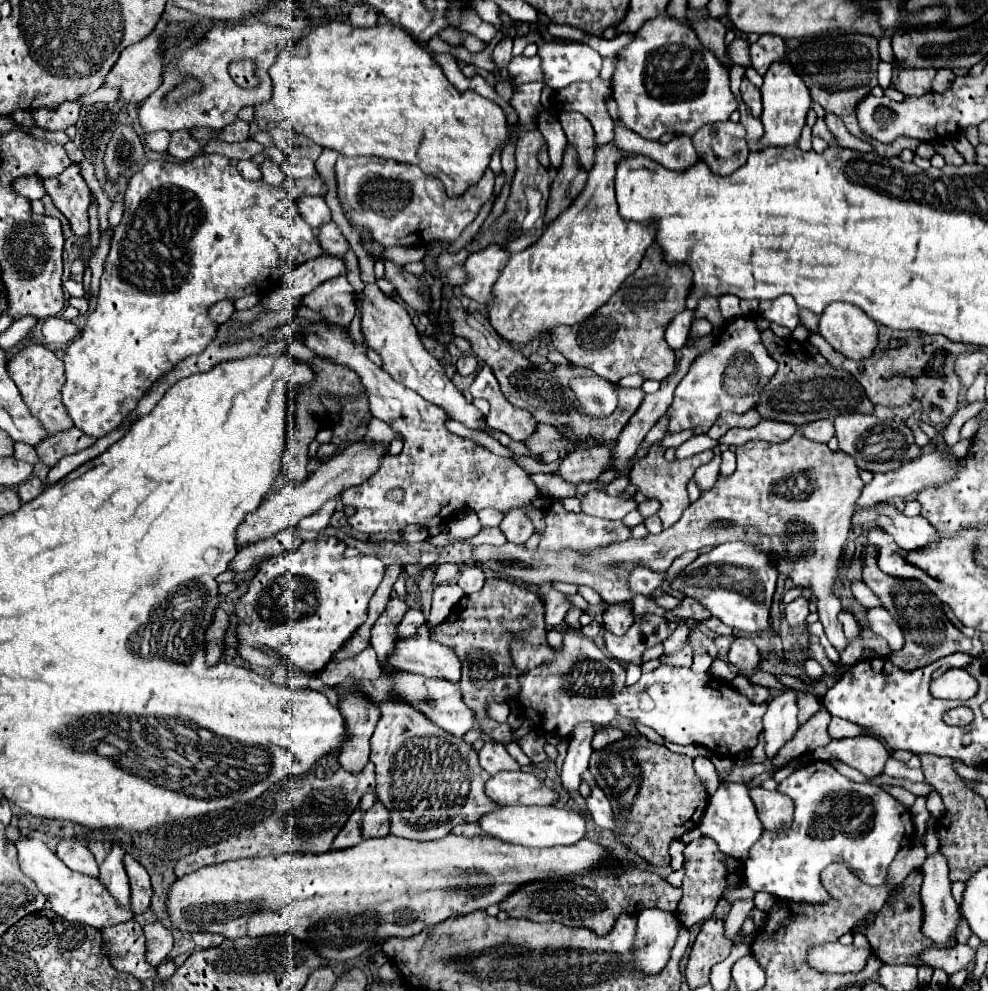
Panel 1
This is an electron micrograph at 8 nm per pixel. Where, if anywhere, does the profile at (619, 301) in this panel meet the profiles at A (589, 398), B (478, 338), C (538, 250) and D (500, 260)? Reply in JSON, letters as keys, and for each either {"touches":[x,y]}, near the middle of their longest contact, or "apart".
{"A":{"touches":[604,377]},"B":{"touches":[581,366]},"C":{"touches":[608,298]},"D":"apart"}

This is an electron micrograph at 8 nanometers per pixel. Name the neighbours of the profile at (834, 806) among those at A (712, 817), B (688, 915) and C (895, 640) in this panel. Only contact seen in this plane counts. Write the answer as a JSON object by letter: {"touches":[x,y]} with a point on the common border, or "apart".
{"A":{"touches":[753,845]},"B":{"touches":[743,871]},"C":"apart"}

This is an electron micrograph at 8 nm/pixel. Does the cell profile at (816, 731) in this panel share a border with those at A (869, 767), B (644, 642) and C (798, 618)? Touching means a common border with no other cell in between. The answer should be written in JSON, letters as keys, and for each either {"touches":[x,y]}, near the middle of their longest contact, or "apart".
{"A":{"touches":[819,747]},"B":"apart","C":"apart"}

